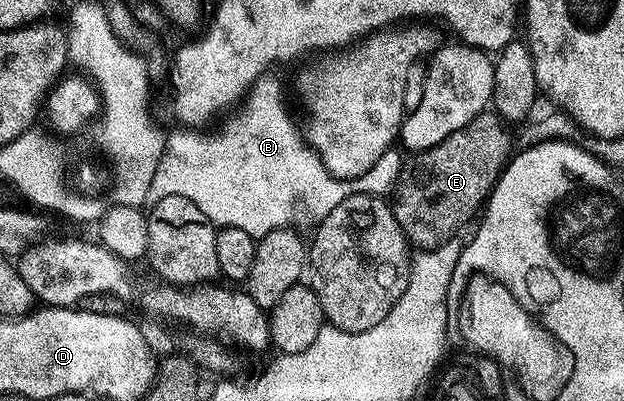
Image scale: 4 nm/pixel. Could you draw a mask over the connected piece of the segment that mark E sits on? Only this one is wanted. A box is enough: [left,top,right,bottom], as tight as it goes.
[391,109,515,249]

